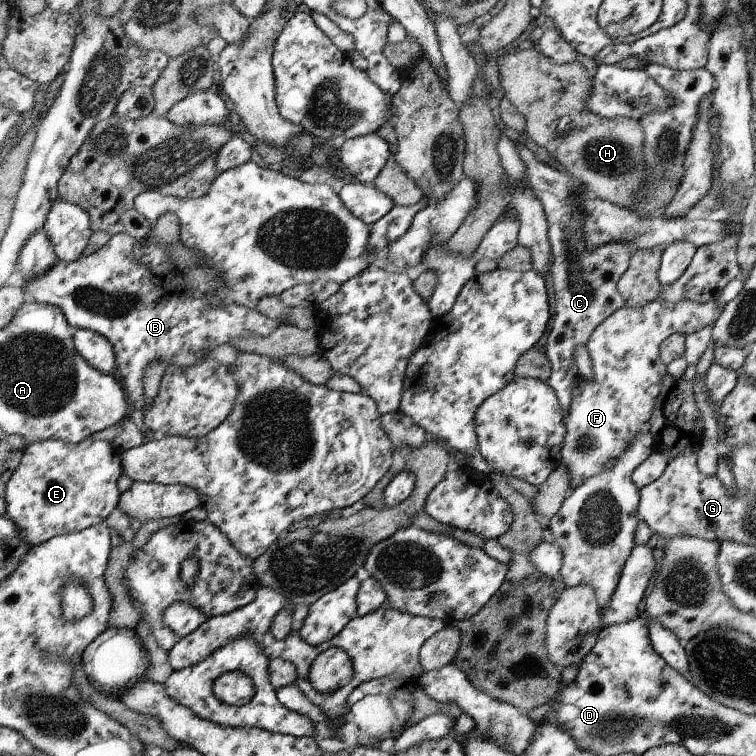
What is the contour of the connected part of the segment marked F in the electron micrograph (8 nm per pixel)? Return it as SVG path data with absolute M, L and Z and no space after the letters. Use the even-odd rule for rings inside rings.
M656 299L642 308L625 304L592 331L586 344L592 361L592 380L582 376L576 381L569 409L563 415L566 432L561 464L569 474L570 491L611 469L635 437L649 434L661 382L668 374L668 366L659 355L660 345L676 333L687 336L712 325L722 309L716 300L701 303L682 299L671 303Z

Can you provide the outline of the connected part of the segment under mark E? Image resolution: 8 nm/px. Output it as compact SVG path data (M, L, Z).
M50 439L26 446L18 470L7 484L8 518L14 520L30 548L58 535L69 535L104 523L119 504L122 453L109 442L84 439L72 444Z

